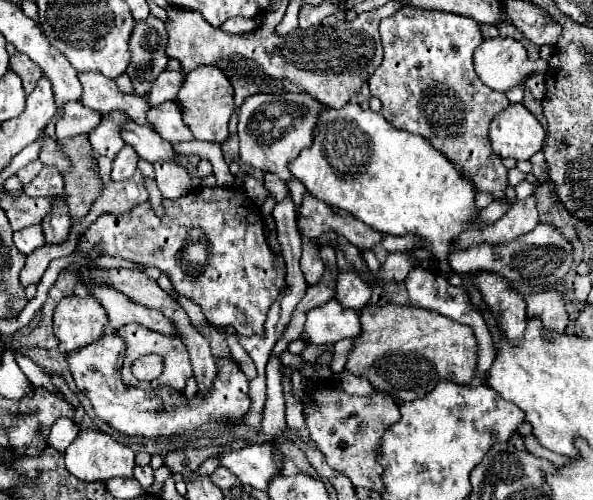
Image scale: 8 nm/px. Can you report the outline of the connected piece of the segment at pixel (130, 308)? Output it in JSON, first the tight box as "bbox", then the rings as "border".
{"bbox":[84,283,176,335],"border":[[[90,283],[84,287],[88,289],[90,295],[94,295],[94,299],[98,299],[98,303],[102,303],[114,329],[128,325],[128,323],[140,323],[140,325],[158,329],[166,335],[176,333],[174,325],[160,311],[138,305],[138,303],[126,299],[126,295],[122,295],[120,291],[114,291],[110,287],[90,287]]]}

